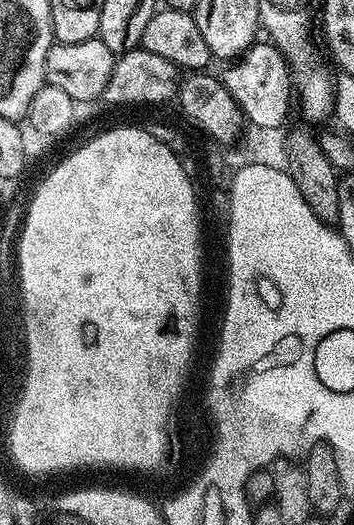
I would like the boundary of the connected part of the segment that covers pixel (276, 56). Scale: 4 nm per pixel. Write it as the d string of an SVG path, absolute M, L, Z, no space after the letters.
M255 42L229 65L226 73L221 73L222 84L236 98L243 117L250 120L255 129L281 129L286 115L292 108L292 69L286 63L281 50L273 42Z

